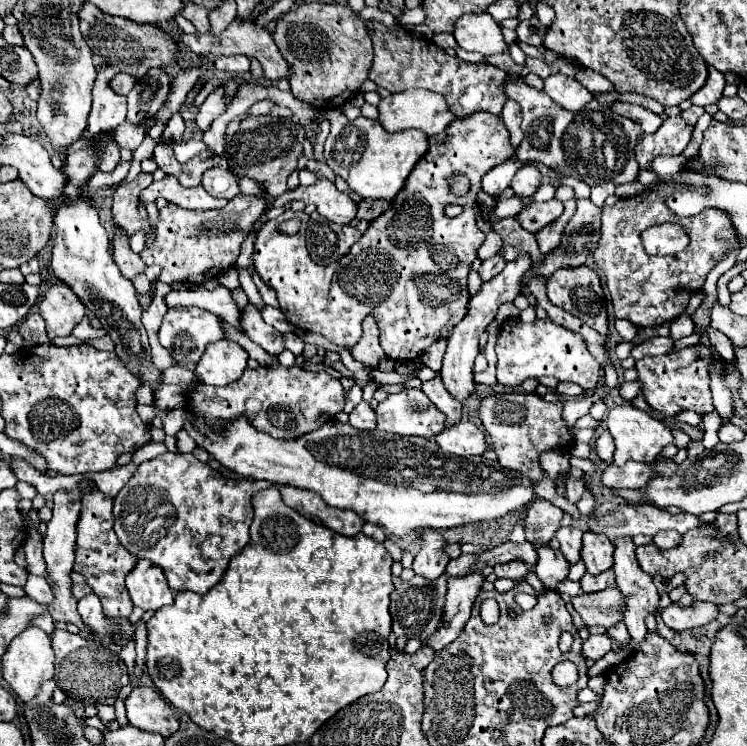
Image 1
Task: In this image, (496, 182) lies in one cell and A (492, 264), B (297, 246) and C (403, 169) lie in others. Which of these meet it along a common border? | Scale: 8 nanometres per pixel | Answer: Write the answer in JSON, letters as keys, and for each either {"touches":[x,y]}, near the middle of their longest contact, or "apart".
{"A":"apart","B":{"touches":[492,169]},"C":"apart"}

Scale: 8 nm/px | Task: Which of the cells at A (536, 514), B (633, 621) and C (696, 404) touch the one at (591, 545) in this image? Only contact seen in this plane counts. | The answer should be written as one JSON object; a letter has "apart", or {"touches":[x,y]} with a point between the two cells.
{"A":"apart","B":{"touches":[613,555]},"C":"apart"}

